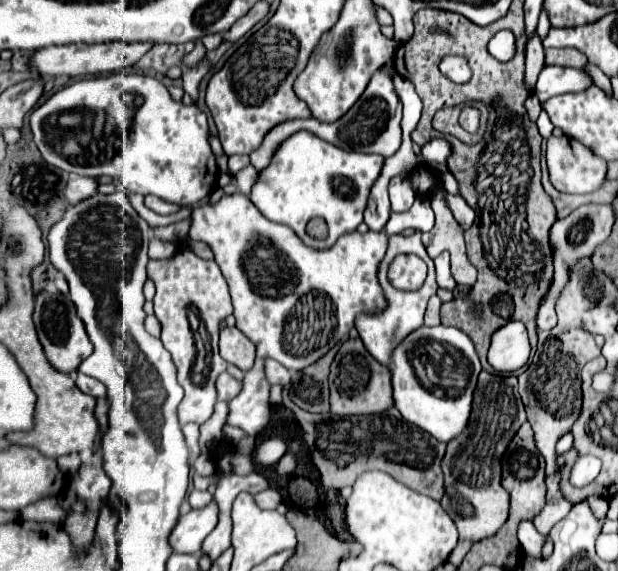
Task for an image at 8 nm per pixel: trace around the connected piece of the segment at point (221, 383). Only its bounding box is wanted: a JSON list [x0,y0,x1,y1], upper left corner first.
[215,373,241,401]

